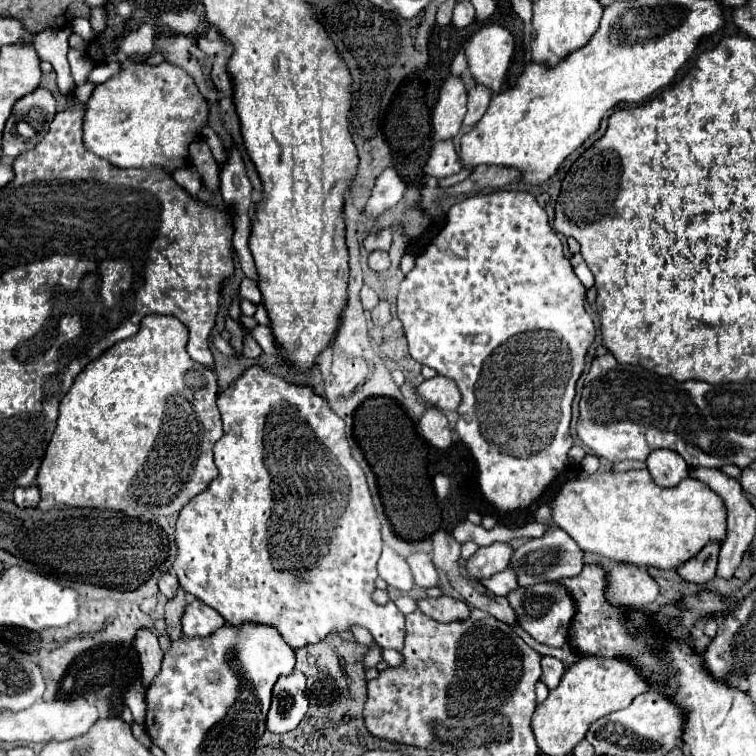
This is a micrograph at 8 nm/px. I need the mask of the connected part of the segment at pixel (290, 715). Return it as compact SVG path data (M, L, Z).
M292 671L276 681L266 727L272 733L286 733L298 727L308 709L306 677L302 671Z

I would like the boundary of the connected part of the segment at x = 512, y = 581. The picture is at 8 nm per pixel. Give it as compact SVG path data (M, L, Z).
M506 569L506 571L490 577L490 579L484 579L482 585L484 585L488 591L492 591L494 595L502 595L502 597L506 597L508 591L512 591L512 589L518 587L516 575L514 575L510 569Z

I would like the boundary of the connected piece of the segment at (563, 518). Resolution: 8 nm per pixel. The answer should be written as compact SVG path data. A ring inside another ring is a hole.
M646 469L572 479L550 503L550 515L582 551L642 567L678 569L708 541L726 539L726 509L716 493L690 477L670 489L658 487Z

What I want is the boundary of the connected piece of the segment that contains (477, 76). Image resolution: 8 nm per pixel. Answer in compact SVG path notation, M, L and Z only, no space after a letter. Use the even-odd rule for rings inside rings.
M486 25L468 37L464 49L474 81L498 93L514 55L514 37L510 31L500 25Z

